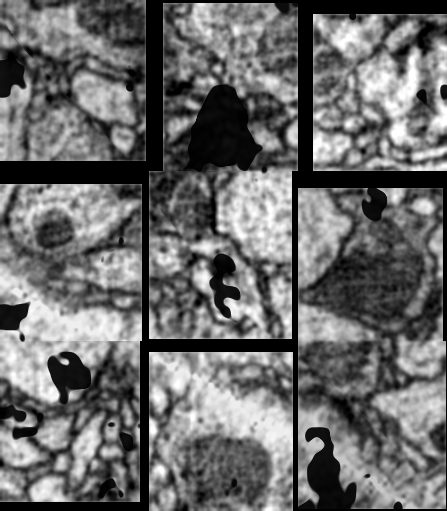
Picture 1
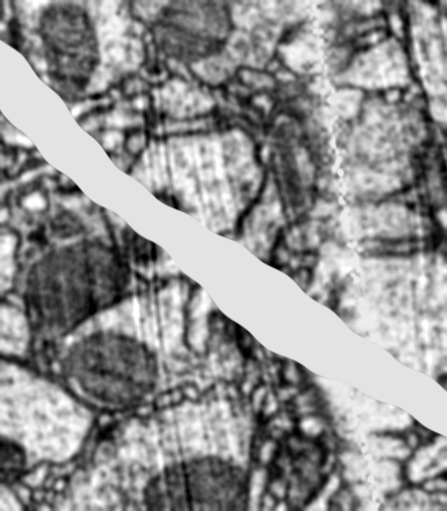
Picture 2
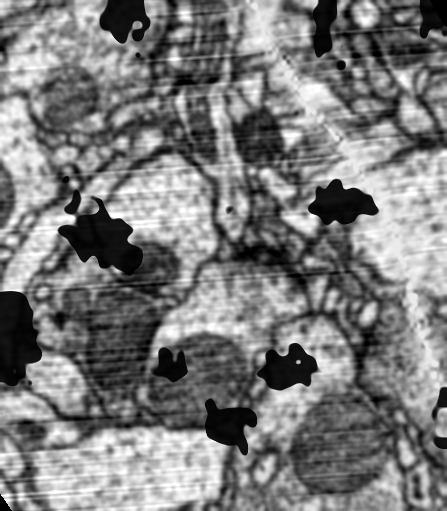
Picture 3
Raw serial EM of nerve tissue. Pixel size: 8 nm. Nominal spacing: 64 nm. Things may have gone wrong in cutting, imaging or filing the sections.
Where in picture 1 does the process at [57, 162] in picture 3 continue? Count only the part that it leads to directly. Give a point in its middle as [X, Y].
[355, 124]

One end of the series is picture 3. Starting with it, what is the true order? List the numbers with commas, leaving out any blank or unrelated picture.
3, 2, 1

